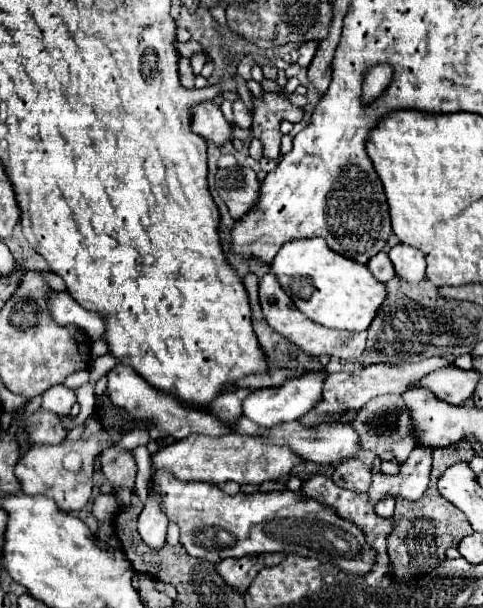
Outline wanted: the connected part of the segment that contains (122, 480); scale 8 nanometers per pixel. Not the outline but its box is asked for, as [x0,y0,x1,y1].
[99,448,135,492]

